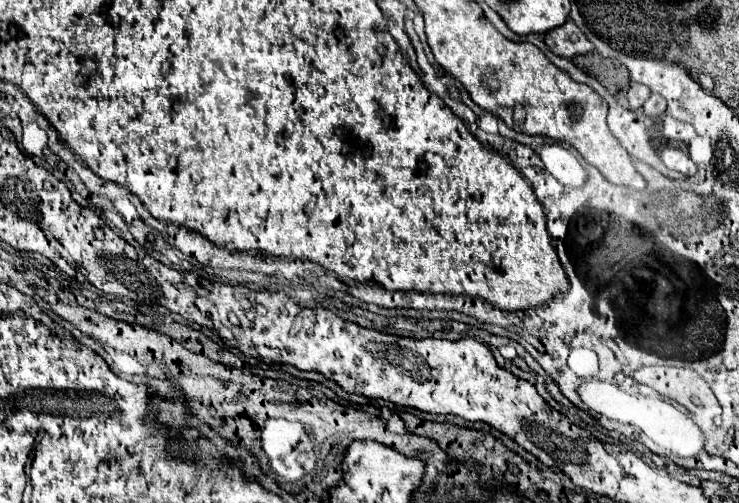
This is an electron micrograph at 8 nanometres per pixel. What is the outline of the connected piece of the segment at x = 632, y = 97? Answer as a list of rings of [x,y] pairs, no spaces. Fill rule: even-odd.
[[[631,82],[631,88],[627,92],[627,100],[629,100],[629,108],[631,110],[639,110],[643,106],[643,102],[647,100],[647,96],[651,94],[651,90],[645,84],[639,82]]]

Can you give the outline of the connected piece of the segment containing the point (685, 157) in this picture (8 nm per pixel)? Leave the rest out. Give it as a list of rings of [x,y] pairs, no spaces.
[[[665,148],[661,152],[661,158],[663,158],[663,164],[671,170],[677,170],[677,172],[687,174],[687,176],[697,174],[697,164],[689,158],[689,154],[685,154],[677,148]]]

